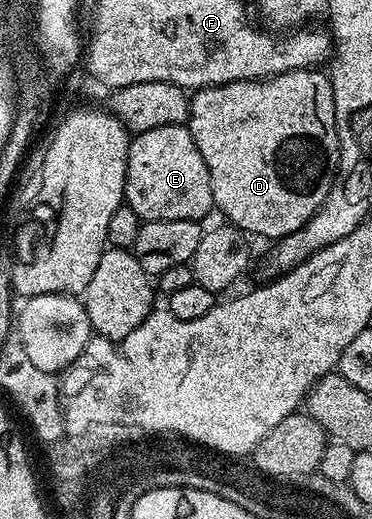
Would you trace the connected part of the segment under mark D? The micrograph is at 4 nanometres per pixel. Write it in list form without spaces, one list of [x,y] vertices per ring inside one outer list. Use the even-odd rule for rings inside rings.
[[[320,69],[288,70],[277,74],[274,78],[262,78],[260,80],[239,80],[227,82],[222,86],[202,86],[192,91],[188,99],[189,113],[187,125],[193,140],[199,148],[199,156],[203,156],[203,164],[207,164],[207,172],[211,176],[211,192],[213,193],[214,207],[226,214],[228,221],[246,235],[258,234],[261,238],[276,240],[295,232],[303,226],[306,220],[318,210],[327,193],[327,181],[325,182],[325,122],[317,111],[317,93],[326,89],[327,78]]]

